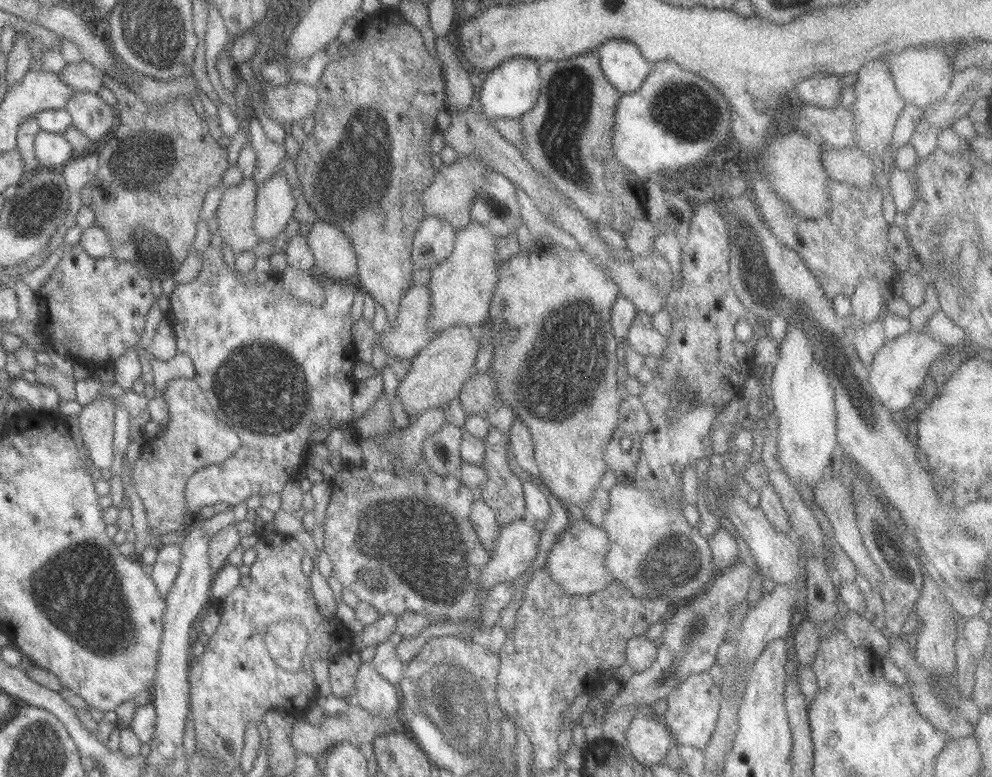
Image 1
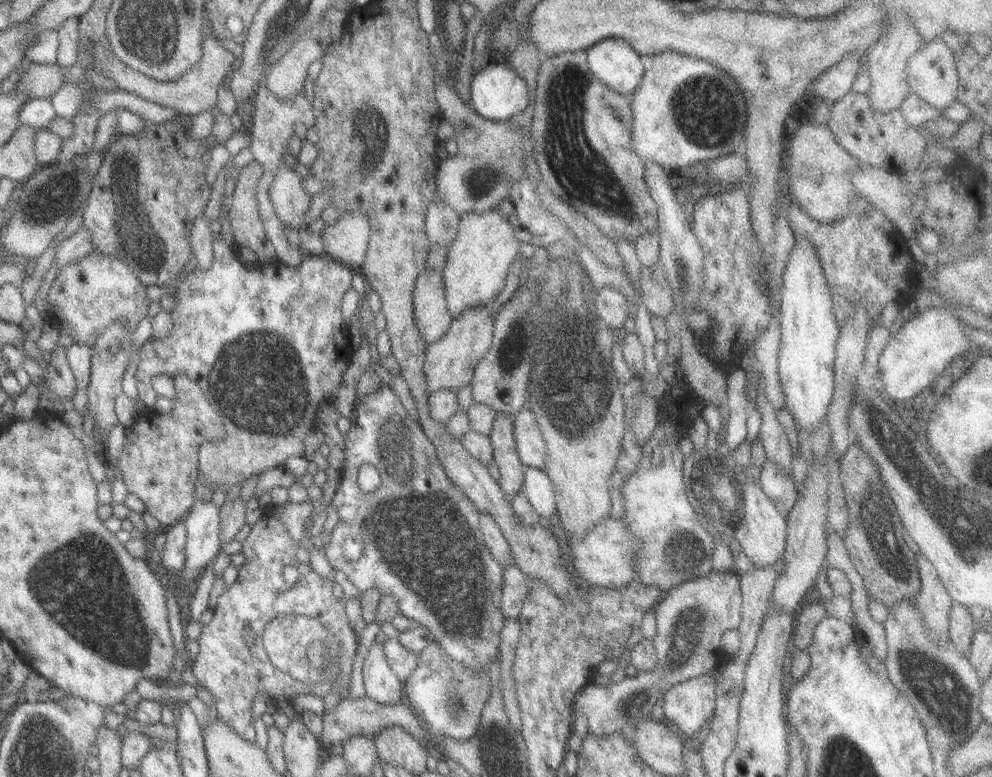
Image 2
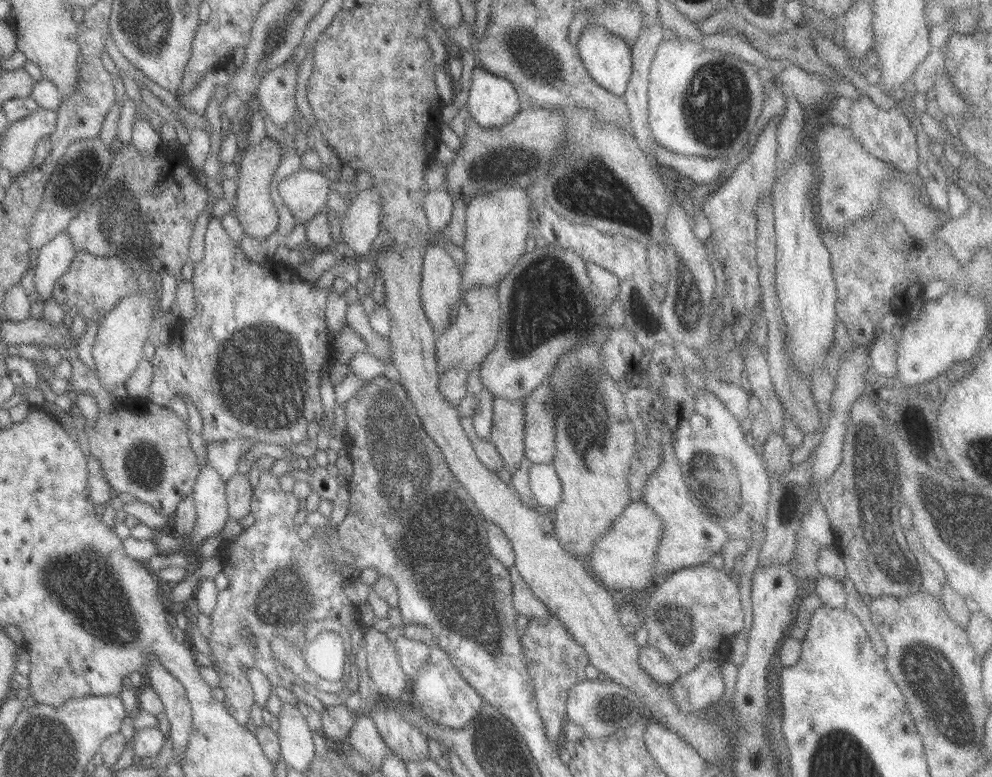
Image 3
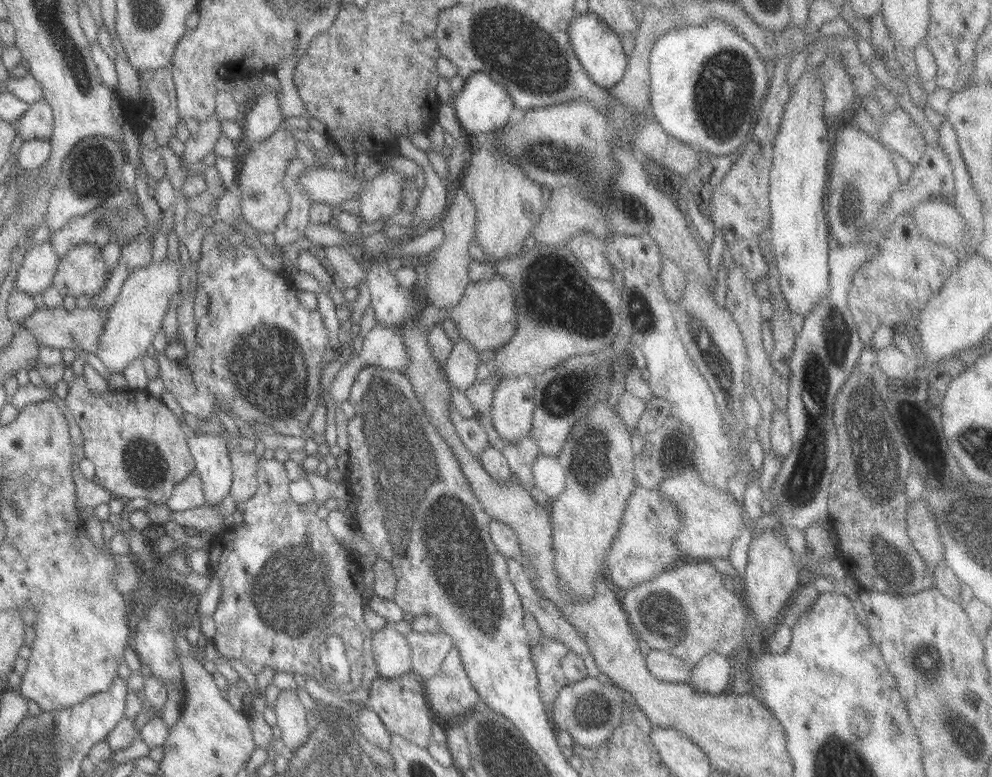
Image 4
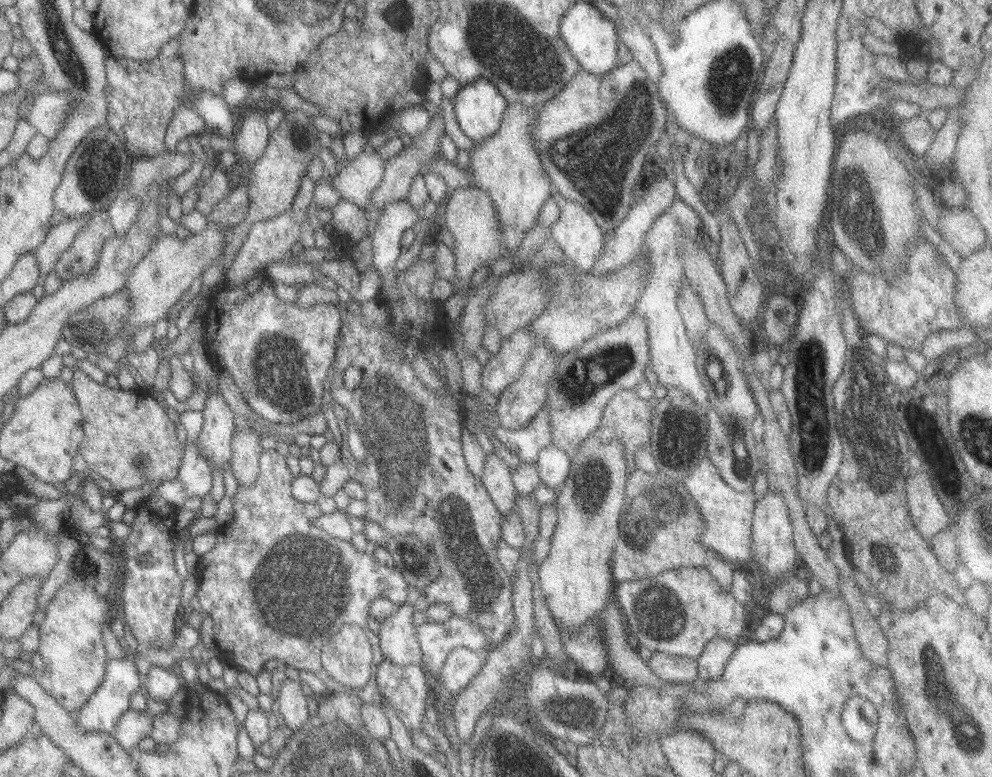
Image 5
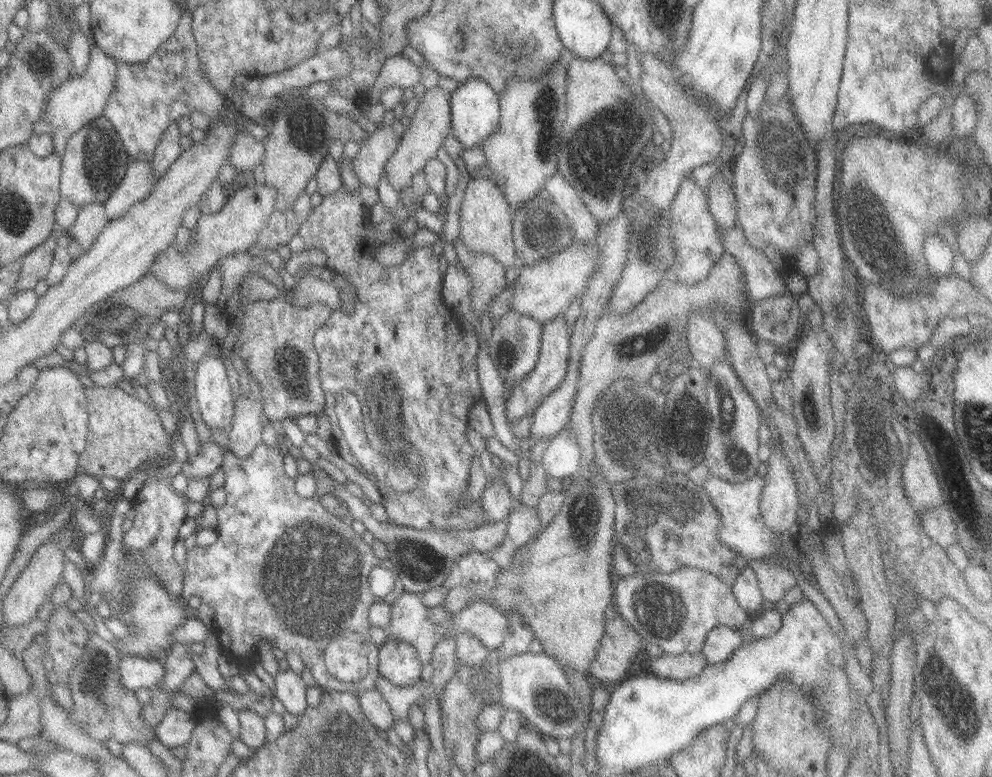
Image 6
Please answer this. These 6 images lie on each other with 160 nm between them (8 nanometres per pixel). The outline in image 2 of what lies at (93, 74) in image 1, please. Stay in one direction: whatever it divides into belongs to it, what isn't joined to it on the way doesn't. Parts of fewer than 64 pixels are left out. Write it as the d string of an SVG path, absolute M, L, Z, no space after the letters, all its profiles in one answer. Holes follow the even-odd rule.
M31 63L26 65L25 71L21 73L16 88L30 98L50 98L57 92L57 89L64 83L65 74L62 74L62 67L57 64L39 65Z

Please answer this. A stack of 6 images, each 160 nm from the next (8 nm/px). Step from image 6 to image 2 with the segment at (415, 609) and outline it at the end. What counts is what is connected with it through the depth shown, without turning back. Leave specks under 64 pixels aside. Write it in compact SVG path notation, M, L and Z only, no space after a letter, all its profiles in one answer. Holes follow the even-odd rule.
M373 641L363 659L364 696L377 704L392 705L403 699L402 683L389 668L379 643Z

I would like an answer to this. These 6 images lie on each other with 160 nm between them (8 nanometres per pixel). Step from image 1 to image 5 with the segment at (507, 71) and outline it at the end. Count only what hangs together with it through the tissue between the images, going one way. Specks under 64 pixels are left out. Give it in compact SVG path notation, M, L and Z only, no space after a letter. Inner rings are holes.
M487 79L462 85L455 94L453 114L461 132L472 141L491 136L499 126L507 103Z

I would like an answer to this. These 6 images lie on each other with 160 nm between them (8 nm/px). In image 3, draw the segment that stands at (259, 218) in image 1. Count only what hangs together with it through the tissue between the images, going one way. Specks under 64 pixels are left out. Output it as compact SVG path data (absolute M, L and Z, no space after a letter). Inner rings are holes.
M303 167L286 176L277 185L277 192L287 210L292 213L296 224L305 224L323 207L331 187L322 169L311 170Z

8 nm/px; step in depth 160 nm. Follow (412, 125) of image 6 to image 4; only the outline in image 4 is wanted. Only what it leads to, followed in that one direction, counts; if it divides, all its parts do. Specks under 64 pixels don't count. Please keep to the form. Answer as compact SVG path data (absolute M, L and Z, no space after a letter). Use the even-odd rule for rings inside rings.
M386 168L377 176L373 176L371 182L363 183L358 194L360 202L358 216L362 222L372 223L393 215L398 208L404 180L403 176Z

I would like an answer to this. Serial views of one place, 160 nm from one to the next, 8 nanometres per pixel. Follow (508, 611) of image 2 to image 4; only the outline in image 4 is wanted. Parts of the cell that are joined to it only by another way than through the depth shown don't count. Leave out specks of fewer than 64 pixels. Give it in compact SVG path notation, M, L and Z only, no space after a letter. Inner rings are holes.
M511 558L506 559L506 571L507 571L507 578L509 578L509 582L513 586L515 593L518 595L520 604L524 609L525 613L529 613L537 623L539 627L540 634L559 642L562 642L571 652L582 656L584 667L586 668L586 676L598 678L600 674L597 670L597 667L594 665L592 661L591 655L587 652L587 647L585 646L585 641L574 631L574 628L569 624L562 616L561 613L558 611L558 608L547 601L546 599L539 598L537 594L535 594L535 590L531 586L529 578L527 578L527 574L525 574L525 568L521 564L520 560L515 560Z

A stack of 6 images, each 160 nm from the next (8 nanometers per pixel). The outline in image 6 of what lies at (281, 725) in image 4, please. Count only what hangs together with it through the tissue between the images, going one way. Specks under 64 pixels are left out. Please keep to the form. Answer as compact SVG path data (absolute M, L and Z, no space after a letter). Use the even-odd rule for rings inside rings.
M280 670L273 677L275 685L275 698L281 702L285 712L298 717L306 707L305 689L306 685L299 675L288 671Z

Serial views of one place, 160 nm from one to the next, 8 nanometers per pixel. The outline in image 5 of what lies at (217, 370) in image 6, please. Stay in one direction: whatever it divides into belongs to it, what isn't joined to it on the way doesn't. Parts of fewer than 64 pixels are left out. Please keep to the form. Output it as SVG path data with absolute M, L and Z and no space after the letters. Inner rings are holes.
M211 389L206 395L201 411L202 425L197 439L192 443L197 455L207 462L209 468L222 469L229 462L231 436L238 421L220 393L217 395Z

